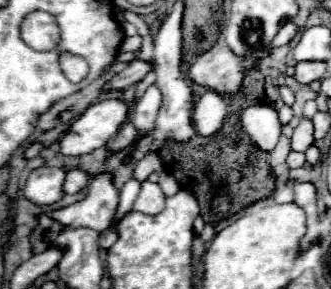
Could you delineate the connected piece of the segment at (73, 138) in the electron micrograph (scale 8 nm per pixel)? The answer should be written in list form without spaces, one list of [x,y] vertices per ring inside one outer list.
[[[105,99],[91,105],[69,129],[61,141],[63,155],[83,155],[99,147],[105,147],[107,141],[117,135],[121,125],[129,117],[131,105],[123,99]]]

